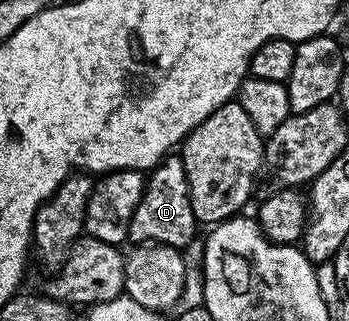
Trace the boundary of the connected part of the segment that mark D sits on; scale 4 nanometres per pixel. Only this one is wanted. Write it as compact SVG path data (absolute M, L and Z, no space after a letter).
M179 155L165 157L155 168L148 170L145 179L143 199L131 215L129 241L138 245L169 245L173 249L188 250L191 242L198 236L199 222L195 219L191 207L191 195L187 183L187 171Z

